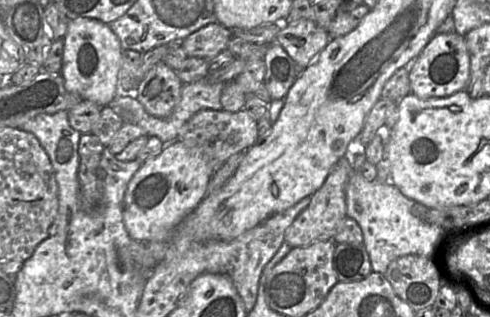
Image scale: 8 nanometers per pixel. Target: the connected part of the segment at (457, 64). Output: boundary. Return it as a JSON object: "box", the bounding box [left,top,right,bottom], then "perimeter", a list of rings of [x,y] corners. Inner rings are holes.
{"box":[409,33,470,99],"perimeter":[[[435,33],[417,56],[409,71],[410,89],[421,99],[446,97],[466,90],[470,80],[470,56],[464,36],[452,33]]]}

